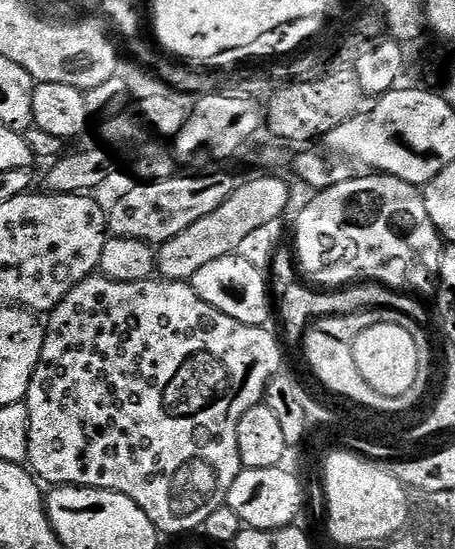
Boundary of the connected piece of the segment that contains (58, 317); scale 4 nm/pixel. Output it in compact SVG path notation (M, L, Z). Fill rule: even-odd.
M100 274L89 276L79 282L79 286L71 290L71 294L67 294L67 298L47 316L41 360L31 378L29 393L24 398L24 403L29 405L28 467L34 477L42 481L45 479L49 486L102 488L127 494L127 498L131 498L131 502L138 504L147 514L147 518L151 518L158 533L193 532L196 528L198 531L205 525L207 518L215 514L215 510L226 507L228 491L243 469L237 437L239 418L243 418L247 410L264 401L270 382L282 371L282 341L277 341L269 330L265 326L256 328L243 322L235 322L235 318L227 318L227 314L215 310L215 306L203 302L203 298L195 294L192 283L183 280L150 278L139 282L119 282ZM197 456L203 456L213 464L197 464Z

